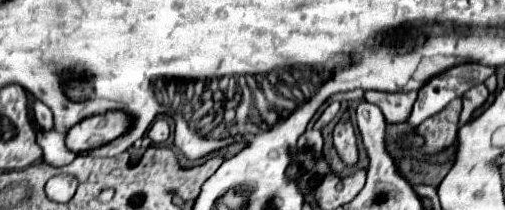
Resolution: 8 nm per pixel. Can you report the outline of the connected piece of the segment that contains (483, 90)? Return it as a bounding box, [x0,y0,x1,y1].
[460,84,488,124]

